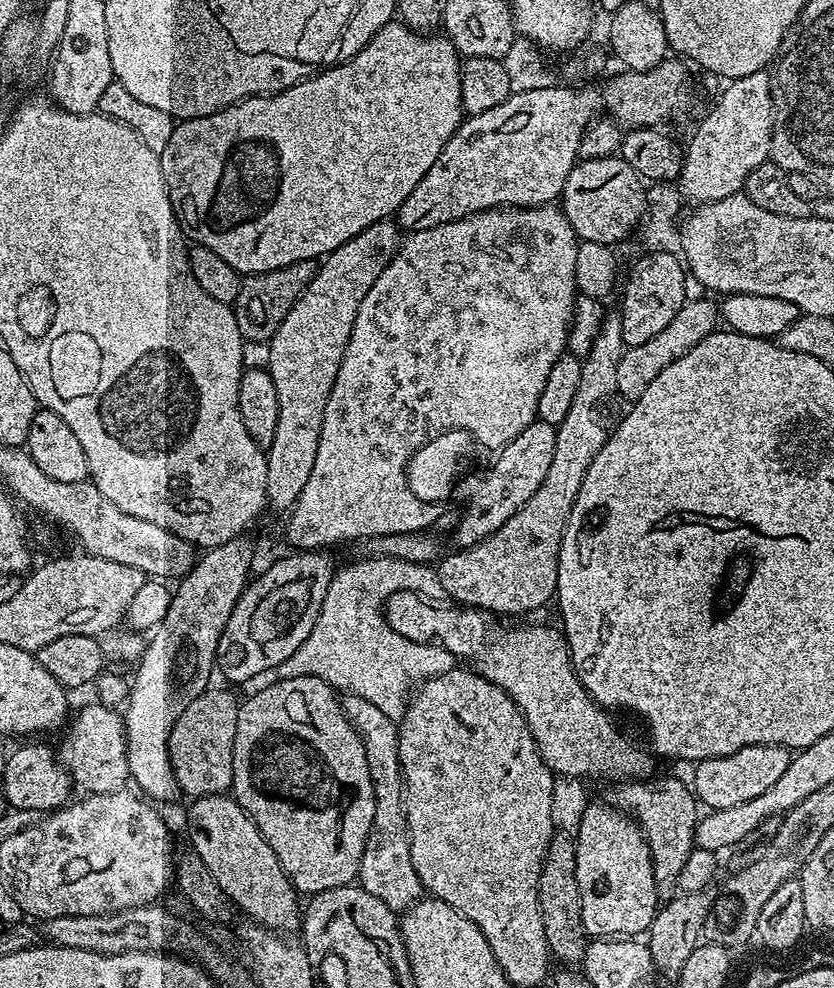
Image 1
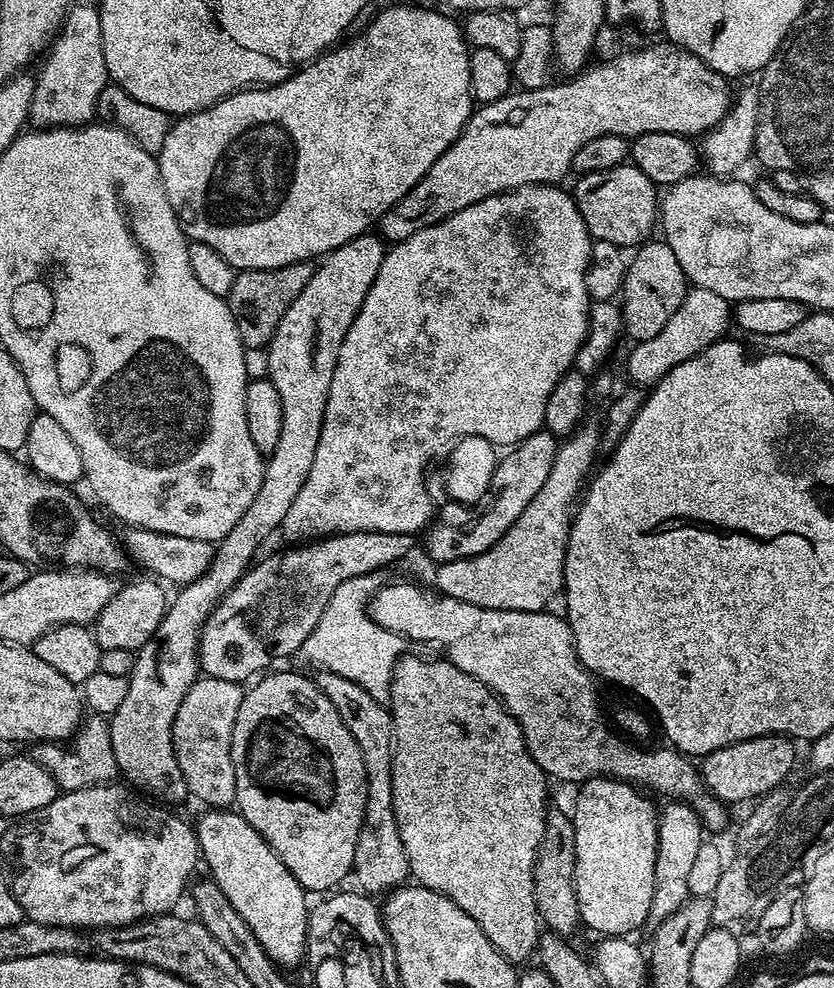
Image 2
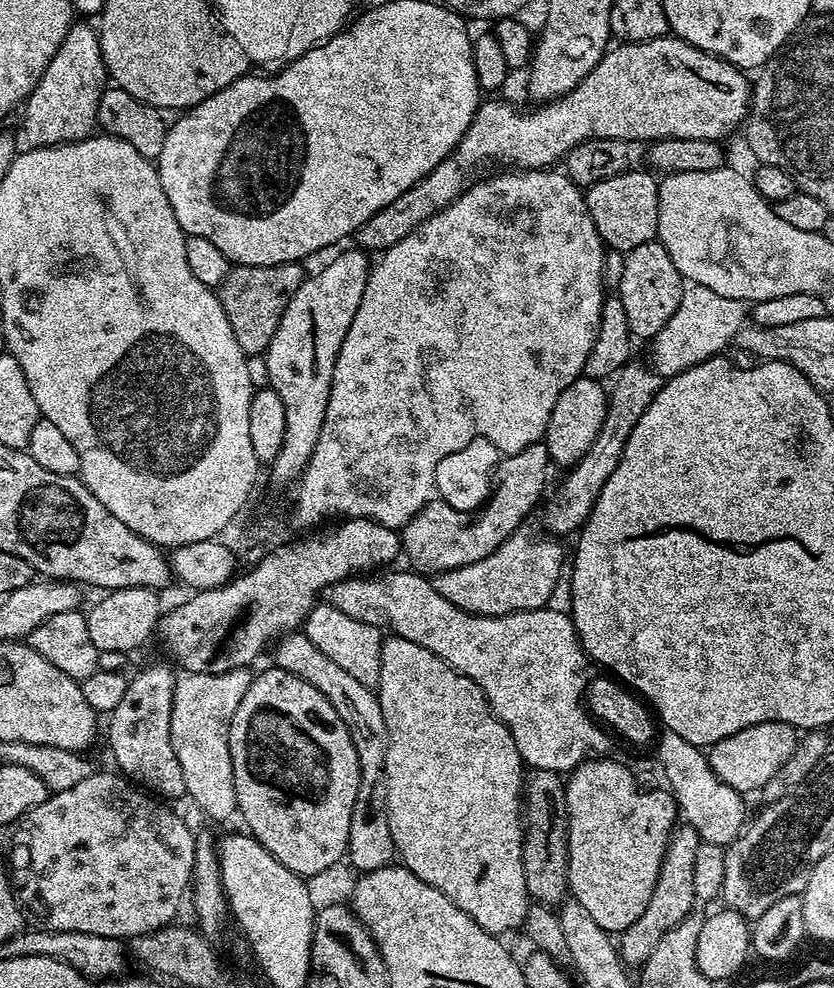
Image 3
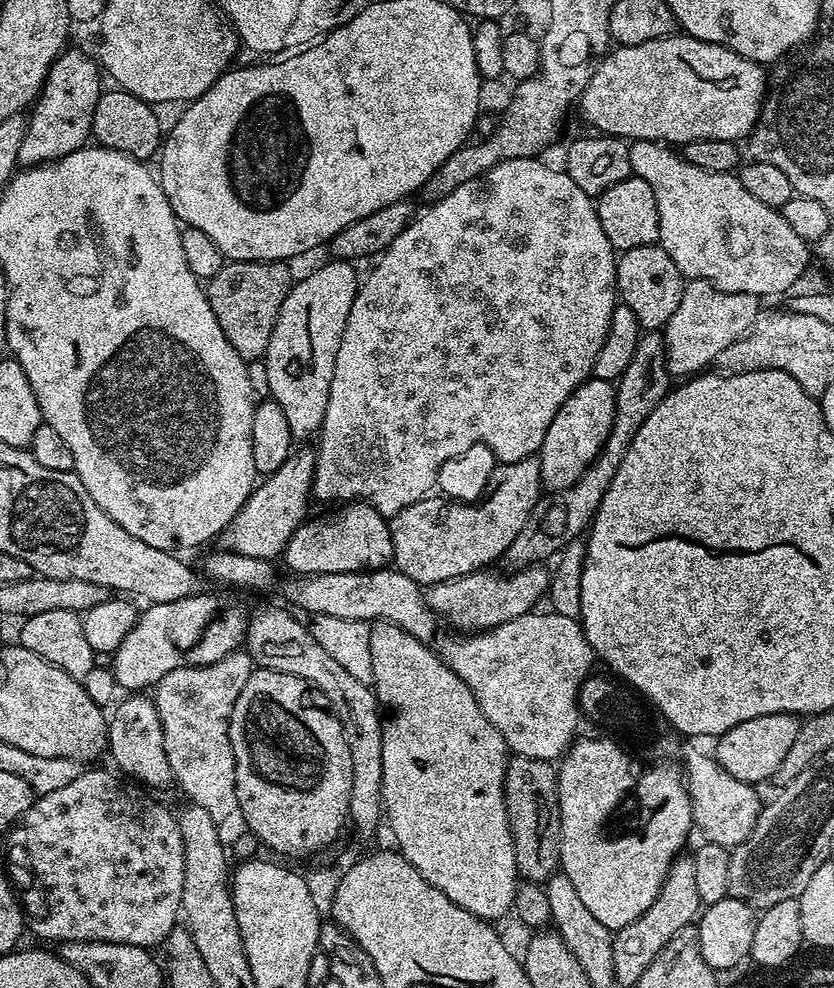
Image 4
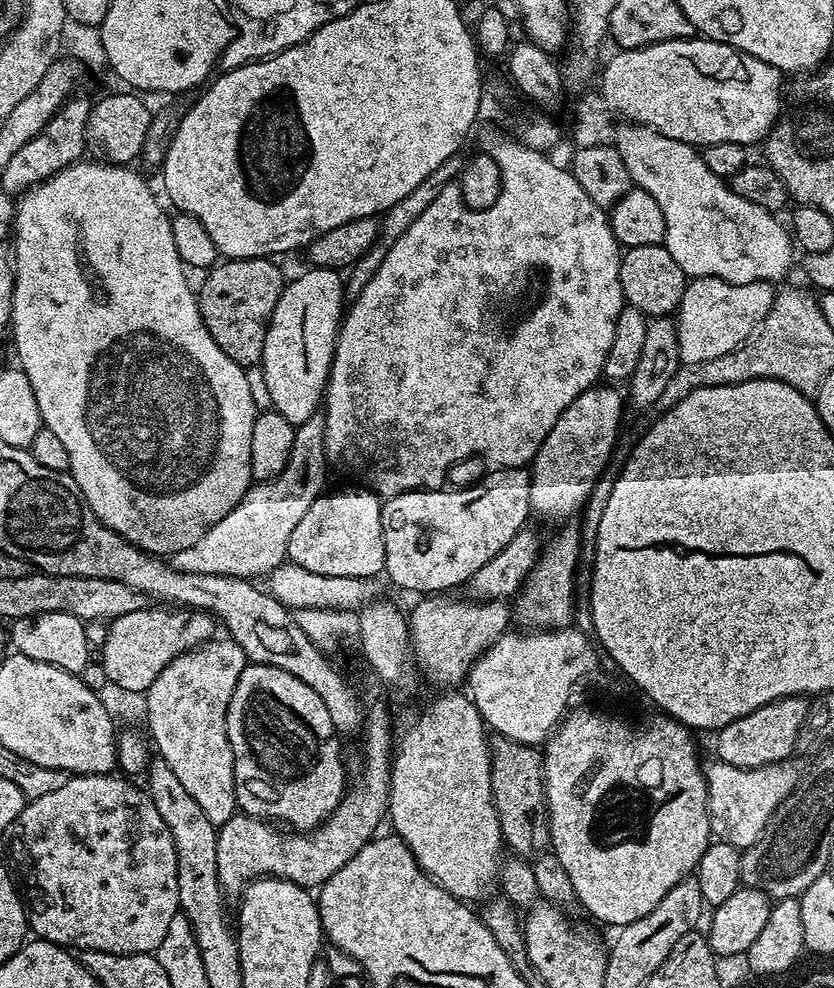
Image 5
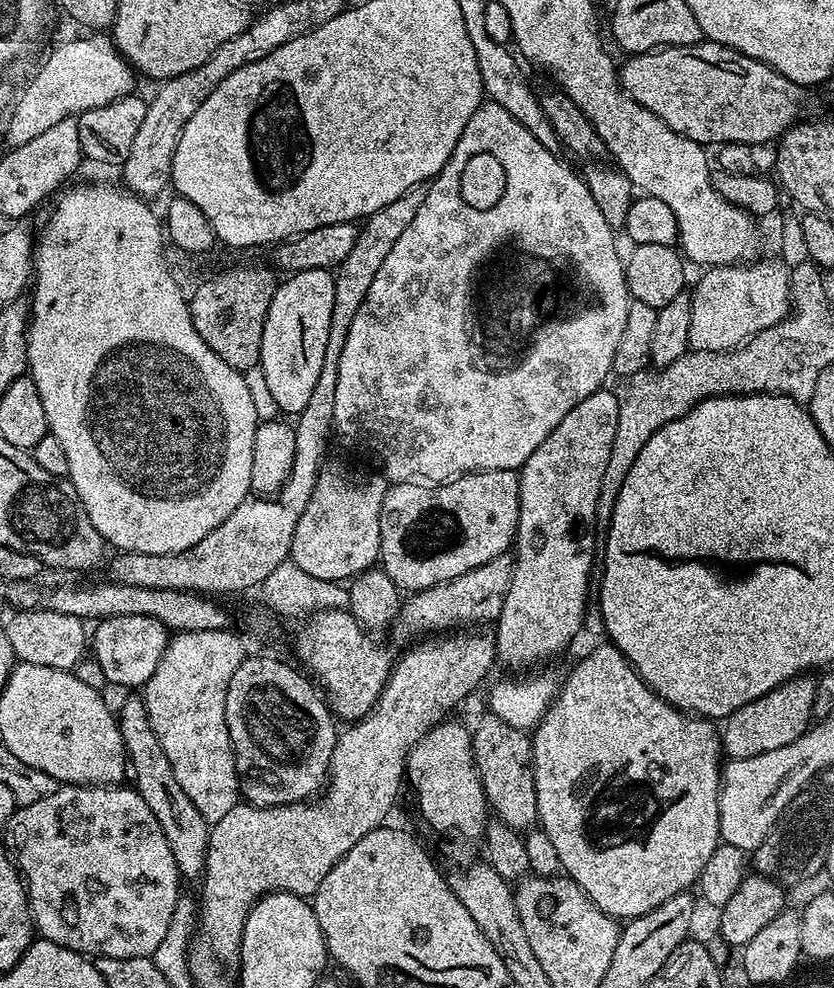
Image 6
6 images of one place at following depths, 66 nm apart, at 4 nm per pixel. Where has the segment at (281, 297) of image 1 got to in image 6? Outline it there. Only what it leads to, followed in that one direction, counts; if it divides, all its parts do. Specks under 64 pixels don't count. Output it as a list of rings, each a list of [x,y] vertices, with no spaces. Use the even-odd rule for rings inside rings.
[[[228,268],[209,280],[204,280],[196,288],[196,293],[191,293],[188,301],[188,309],[194,322],[194,330],[226,362],[226,366],[234,366],[239,372],[249,372],[251,368],[260,363],[260,351],[262,350],[262,330],[266,326],[266,314],[270,310],[270,302],[276,293],[278,276],[275,276],[268,268]]]

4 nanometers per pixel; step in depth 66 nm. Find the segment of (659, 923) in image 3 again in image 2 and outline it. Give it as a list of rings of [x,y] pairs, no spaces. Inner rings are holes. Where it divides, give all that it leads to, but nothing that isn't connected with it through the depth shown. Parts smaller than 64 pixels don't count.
[[[668,802],[665,808],[659,809],[658,817],[651,915],[656,916],[657,921],[662,921],[690,898],[690,870],[698,854],[698,846],[706,842],[706,829],[700,815],[688,802]]]

